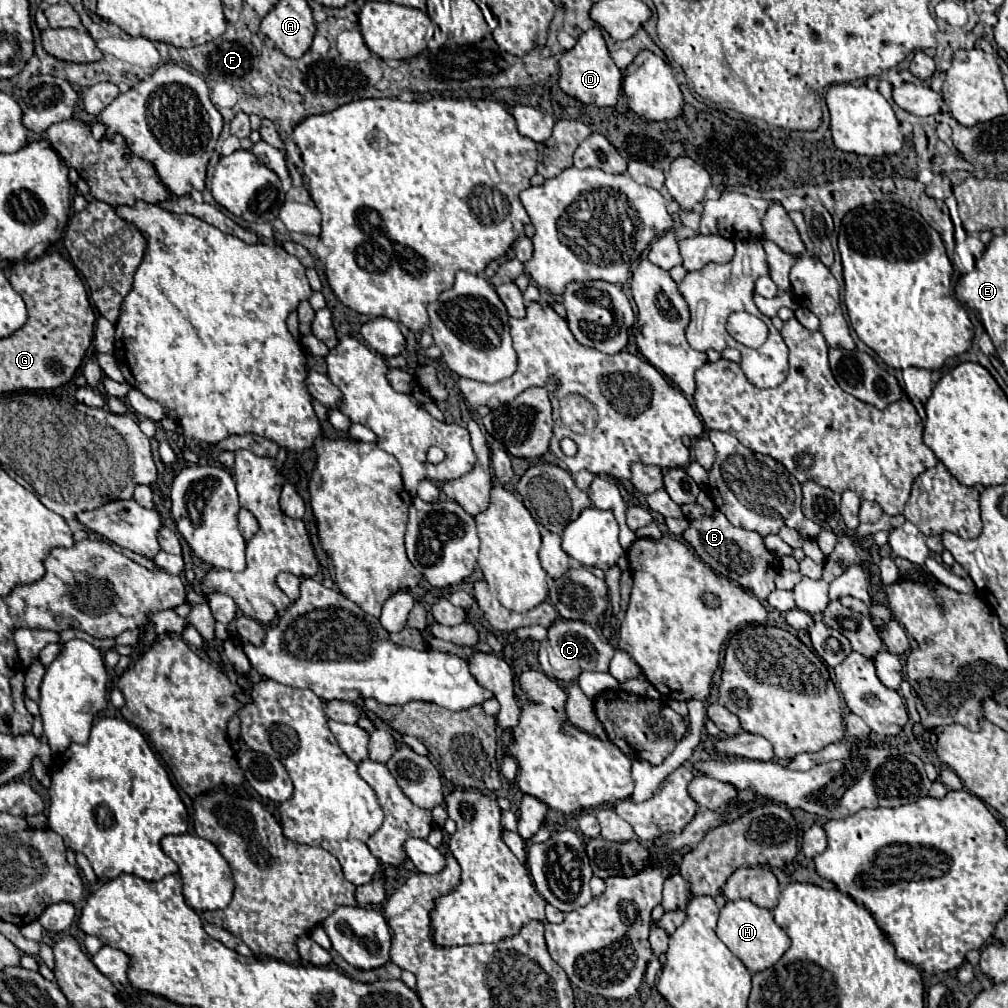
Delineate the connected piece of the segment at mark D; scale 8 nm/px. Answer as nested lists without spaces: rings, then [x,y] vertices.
[[[591,28],[585,34],[581,34],[577,44],[561,56],[559,66],[561,66],[559,86],[565,94],[581,100],[583,104],[593,104],[599,108],[607,108],[607,106],[617,104],[617,98],[621,94],[623,74],[617,68],[617,64],[613,62],[613,58],[609,56],[607,44],[605,44],[599,28]]]

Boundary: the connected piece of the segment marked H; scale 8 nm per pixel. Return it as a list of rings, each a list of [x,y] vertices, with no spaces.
[[[729,900],[719,914],[717,936],[747,966],[749,972],[771,968],[789,948],[789,936],[775,924],[771,910],[755,906],[751,900]]]

